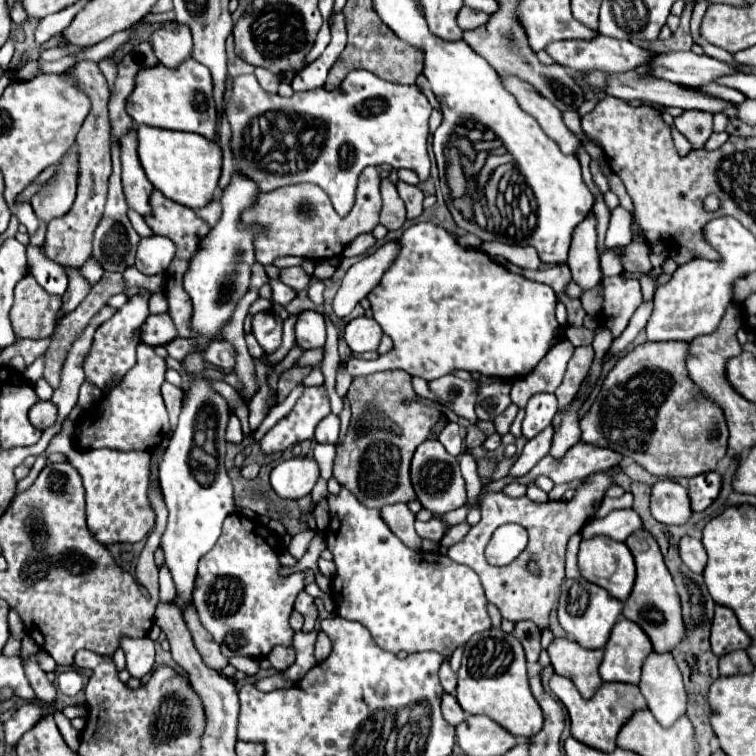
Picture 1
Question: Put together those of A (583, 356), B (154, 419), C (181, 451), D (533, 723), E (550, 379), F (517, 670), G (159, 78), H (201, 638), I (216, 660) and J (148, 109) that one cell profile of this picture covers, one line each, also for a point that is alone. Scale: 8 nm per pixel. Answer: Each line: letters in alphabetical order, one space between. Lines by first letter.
A
B
C
D F
E
G J
H I

